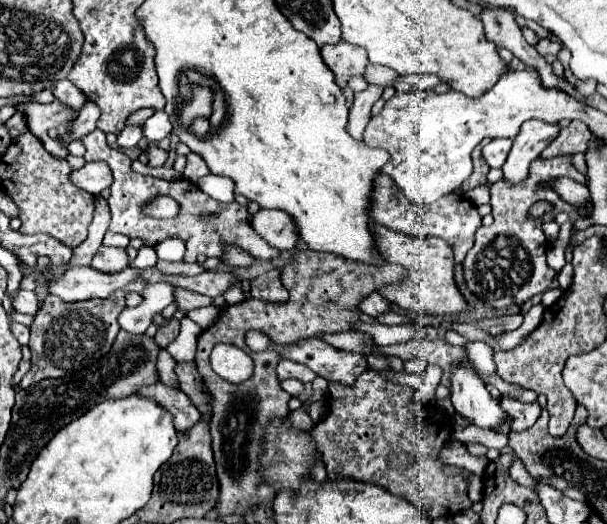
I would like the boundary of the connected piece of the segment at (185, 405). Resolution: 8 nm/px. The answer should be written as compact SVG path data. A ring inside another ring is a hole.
M155 383L139 389L137 393L147 393L147 397L155 397L155 401L159 401L175 417L177 431L187 431L193 425L197 425L201 419L201 413L195 409L195 405L191 405L191 399L179 389Z

